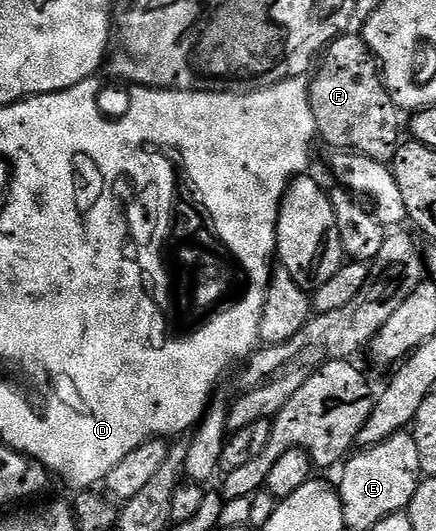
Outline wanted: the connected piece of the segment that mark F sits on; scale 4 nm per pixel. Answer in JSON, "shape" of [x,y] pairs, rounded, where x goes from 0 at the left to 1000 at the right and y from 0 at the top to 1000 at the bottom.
{"shape":[[[828,62],[778,64],[748,89],[727,124],[718,134],[720,147],[709,149],[727,258],[736,266],[741,260],[766,282],[805,282],[853,294],[853,301],[901,307],[904,290],[924,258],[920,252],[927,252],[927,230],[913,224],[917,209],[885,171],[867,113],[830,73]]]}

